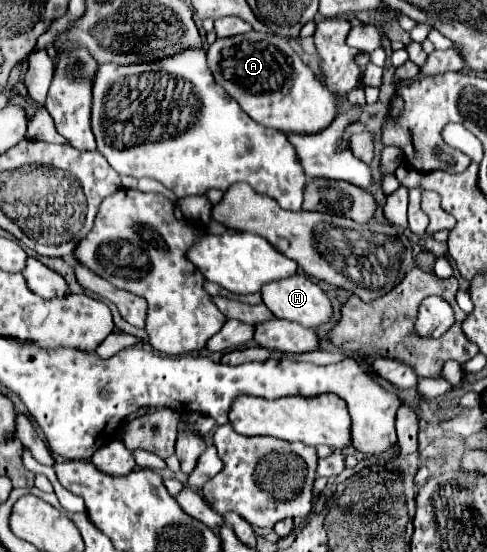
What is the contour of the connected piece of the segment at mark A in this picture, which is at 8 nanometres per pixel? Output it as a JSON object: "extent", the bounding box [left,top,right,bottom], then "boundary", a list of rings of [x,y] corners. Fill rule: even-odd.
{"extent":[208,30,336,132],"boundary":[[[256,30],[230,38],[218,38],[208,46],[208,68],[214,80],[258,124],[282,132],[316,132],[334,120],[336,98],[316,80],[288,38],[260,34]]]}

